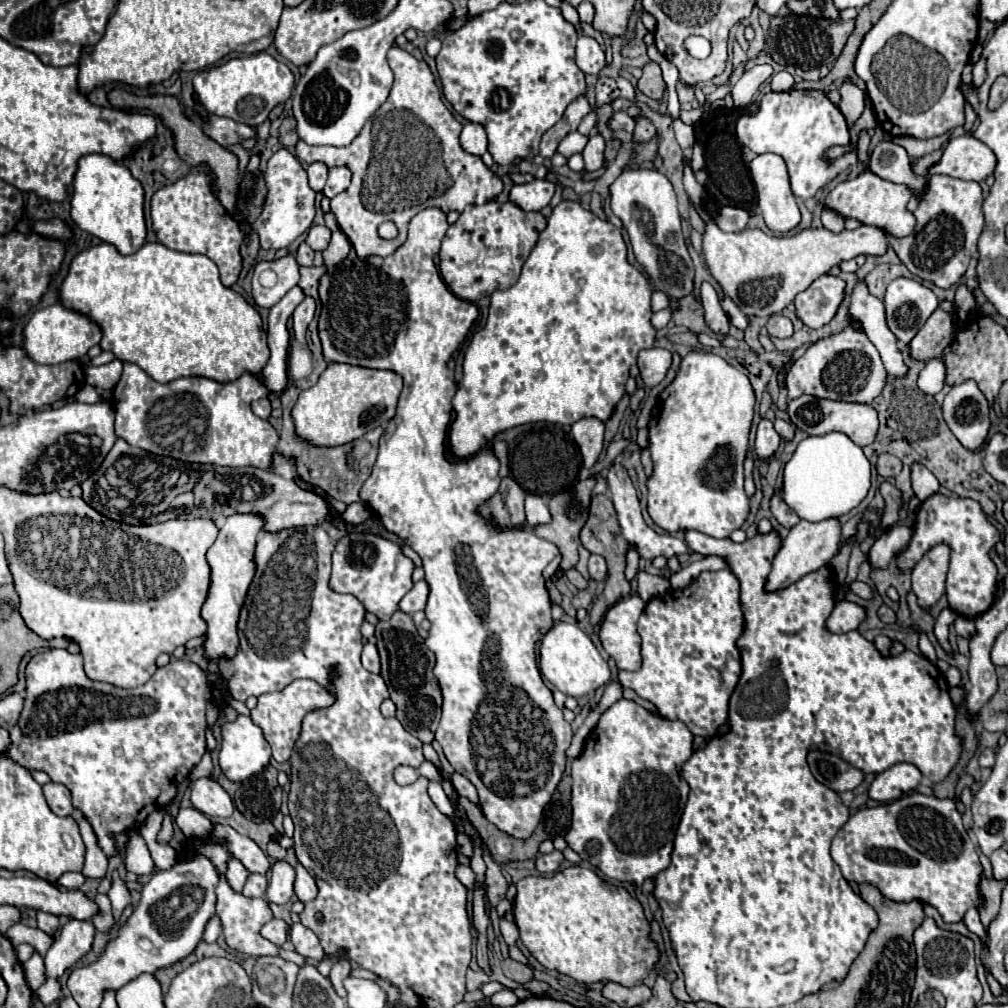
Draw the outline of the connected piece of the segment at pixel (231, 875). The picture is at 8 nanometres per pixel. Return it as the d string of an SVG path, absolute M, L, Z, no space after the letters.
M229 857L229 861L227 861L227 871L225 871L225 879L227 879L227 883L231 885L231 889L235 889L237 893L241 893L245 881L247 881L247 875L249 875L249 873L247 873L247 869L241 865L241 861L235 859L235 857Z

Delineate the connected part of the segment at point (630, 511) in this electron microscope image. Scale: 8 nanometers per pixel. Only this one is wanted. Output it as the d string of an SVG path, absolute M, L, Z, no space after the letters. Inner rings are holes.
M613 465L609 469L609 475L607 475L607 483L609 483L609 493L611 493L611 499L613 499L613 505L615 505L615 511L617 511L617 519L619 519L619 525L623 529L623 537L635 545L635 549L639 551L641 557L645 559L653 559L657 555L663 555L663 557L673 557L673 555L683 555L689 551L687 543L683 539L677 539L673 535L659 535L655 533L653 529L649 529L641 517L641 507L639 507L639 499L637 499L637 491L629 479L629 473L623 465Z

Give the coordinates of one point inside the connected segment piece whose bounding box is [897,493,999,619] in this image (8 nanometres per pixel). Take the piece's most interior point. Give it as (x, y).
(961, 523)

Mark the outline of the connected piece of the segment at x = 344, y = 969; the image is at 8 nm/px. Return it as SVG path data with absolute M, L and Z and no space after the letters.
M339 959L339 961L333 965L331 975L329 975L329 979L331 979L331 983L333 983L337 995L343 997L343 999L347 997L347 991L343 989L343 979L349 977L349 973L351 973L351 963L349 963L347 959Z

